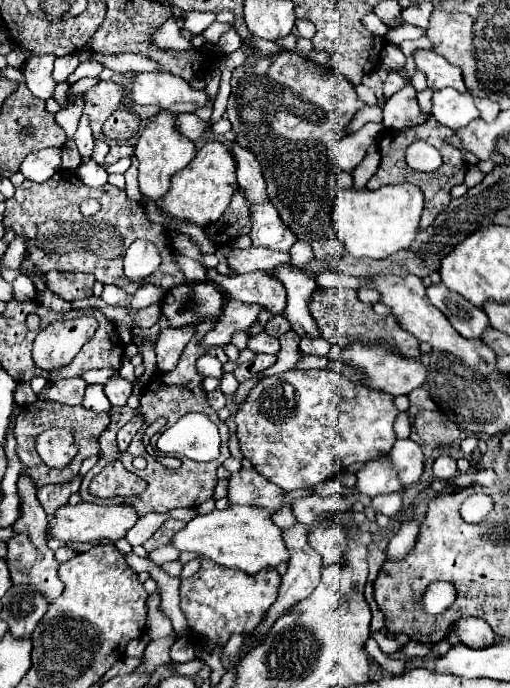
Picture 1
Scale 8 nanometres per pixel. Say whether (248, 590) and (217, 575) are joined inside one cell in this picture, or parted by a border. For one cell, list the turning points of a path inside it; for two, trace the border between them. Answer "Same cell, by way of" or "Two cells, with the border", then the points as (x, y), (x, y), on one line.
Same cell, by way of (233, 585)

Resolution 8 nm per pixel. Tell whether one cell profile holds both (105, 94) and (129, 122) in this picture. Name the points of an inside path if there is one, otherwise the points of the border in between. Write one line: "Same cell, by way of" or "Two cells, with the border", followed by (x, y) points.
Two cells, with the border (116, 111), (114, 115), (111, 115), (105, 121), (103, 127), (105, 137), (111, 140), (131, 140), (138, 136)

